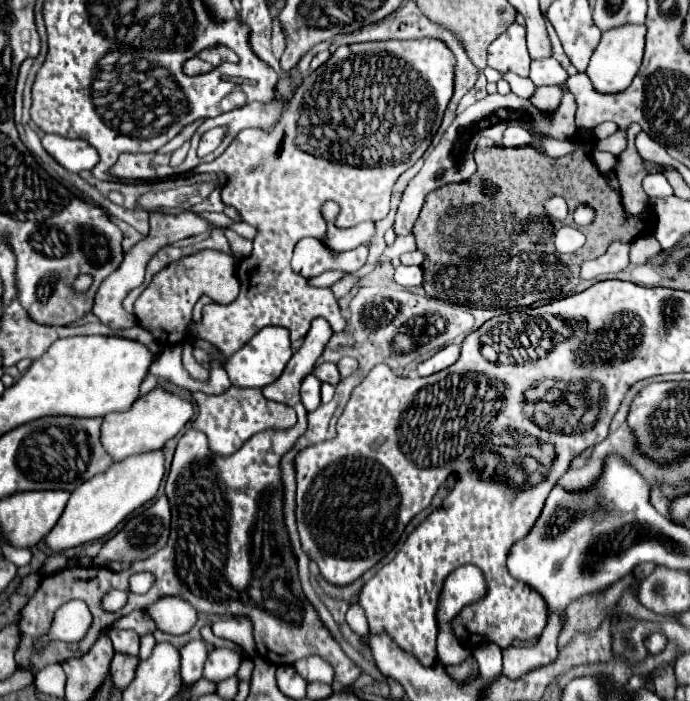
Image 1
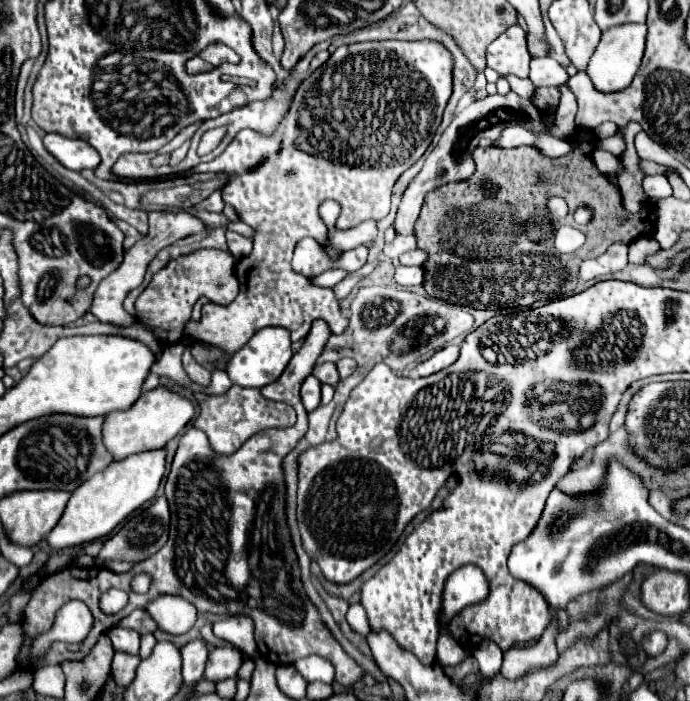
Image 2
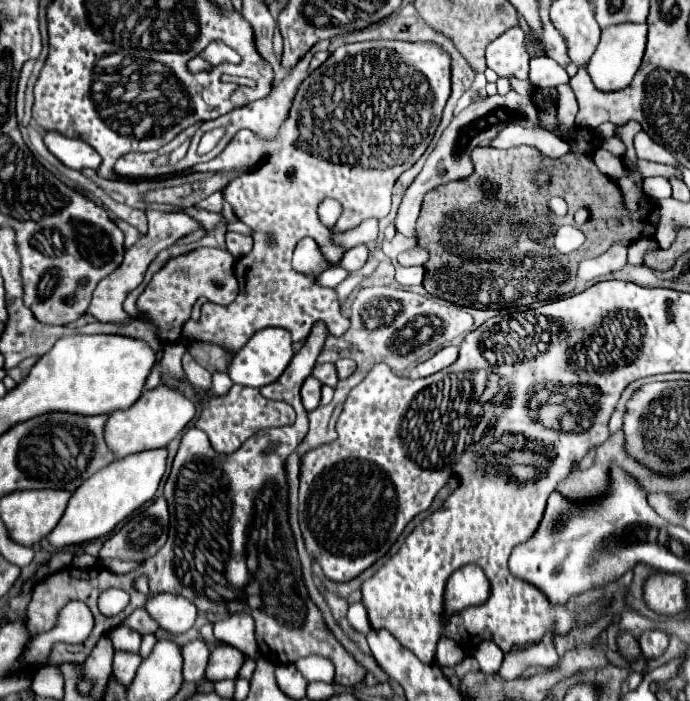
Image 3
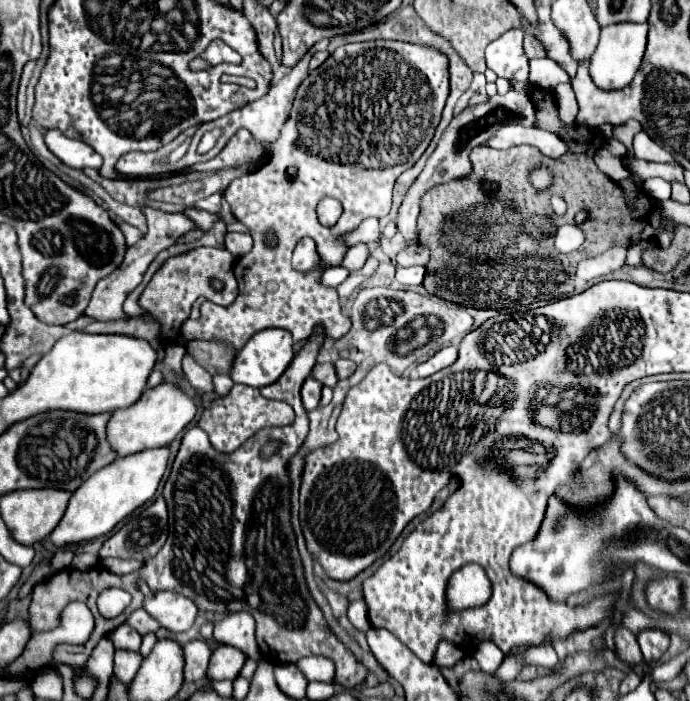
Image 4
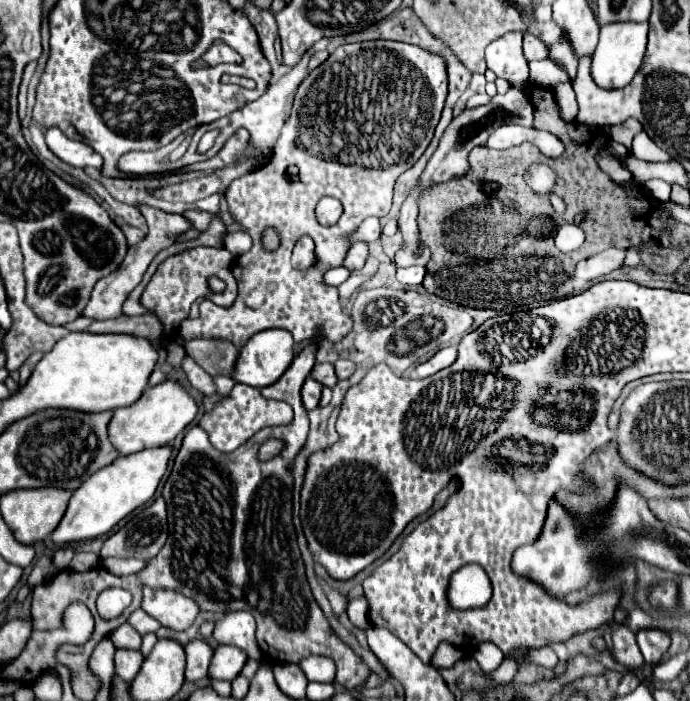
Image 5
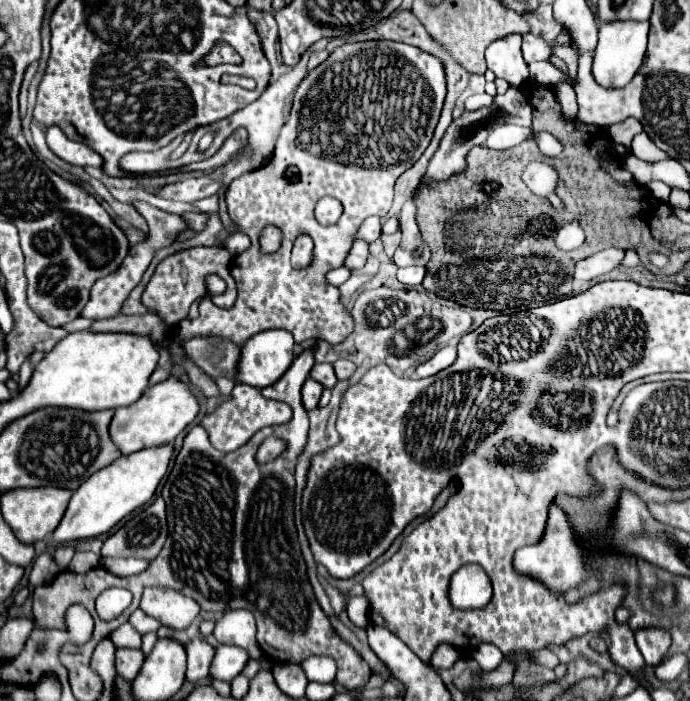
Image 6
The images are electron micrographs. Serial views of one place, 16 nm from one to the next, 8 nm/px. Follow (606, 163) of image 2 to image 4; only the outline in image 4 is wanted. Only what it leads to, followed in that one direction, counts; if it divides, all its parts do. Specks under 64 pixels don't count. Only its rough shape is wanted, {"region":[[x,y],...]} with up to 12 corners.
{"region":[[604,148],[594,160],[617,183],[630,176],[620,158]]}

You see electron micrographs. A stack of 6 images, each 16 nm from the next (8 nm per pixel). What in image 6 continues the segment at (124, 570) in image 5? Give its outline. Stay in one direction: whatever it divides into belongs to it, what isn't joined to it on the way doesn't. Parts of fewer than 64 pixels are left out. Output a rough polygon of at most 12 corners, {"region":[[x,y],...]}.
{"region":[[124,558],[102,560],[102,566],[116,576],[140,574],[146,560]]}

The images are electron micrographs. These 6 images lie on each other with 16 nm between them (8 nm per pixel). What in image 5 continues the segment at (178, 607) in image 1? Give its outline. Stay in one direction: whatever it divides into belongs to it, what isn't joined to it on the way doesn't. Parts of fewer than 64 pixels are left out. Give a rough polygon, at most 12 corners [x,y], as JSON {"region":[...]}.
{"region":[[144,590],[142,608],[164,628],[188,630],[198,614],[172,590]]}

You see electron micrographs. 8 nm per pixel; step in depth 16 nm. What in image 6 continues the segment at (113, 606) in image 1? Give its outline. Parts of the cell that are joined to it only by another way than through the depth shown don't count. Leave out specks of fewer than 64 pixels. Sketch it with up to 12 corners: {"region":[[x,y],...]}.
{"region":[[108,588],[96,600],[96,612],[112,620],[130,606],[132,594]]}

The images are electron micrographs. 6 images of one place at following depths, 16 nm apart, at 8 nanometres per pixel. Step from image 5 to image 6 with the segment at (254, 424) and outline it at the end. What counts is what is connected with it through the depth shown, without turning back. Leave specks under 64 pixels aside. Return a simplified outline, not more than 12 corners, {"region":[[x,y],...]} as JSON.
{"region":[[236,384],[202,418],[220,452],[246,444],[264,426],[287,423],[292,409],[258,388]]}

